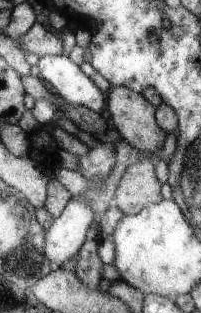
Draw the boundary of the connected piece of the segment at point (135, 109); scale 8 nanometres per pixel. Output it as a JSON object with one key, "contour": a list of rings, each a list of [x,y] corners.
{"contour":[[[111,86],[107,93],[108,103],[105,107],[109,111],[110,122],[120,133],[120,137],[139,151],[155,153],[162,149],[165,141],[165,130],[155,121],[155,108],[147,103],[141,92],[135,92],[127,87]]]}

